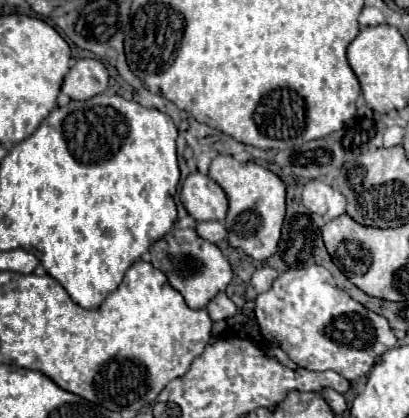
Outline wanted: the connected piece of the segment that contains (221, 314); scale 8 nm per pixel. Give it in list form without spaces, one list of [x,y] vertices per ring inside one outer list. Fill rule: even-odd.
[[[218,293],[206,307],[208,315],[212,321],[224,321],[224,319],[230,319],[236,315],[236,305],[228,299],[226,293]]]

